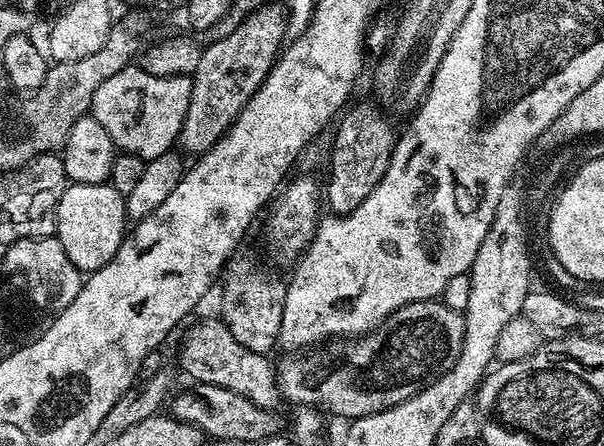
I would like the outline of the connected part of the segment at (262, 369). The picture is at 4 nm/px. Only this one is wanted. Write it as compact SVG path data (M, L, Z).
M219 317L204 319L189 329L188 336L180 343L180 357L192 378L189 380L222 385L222 389L236 391L259 407L276 409L282 403L280 388L276 385L276 367L271 363L271 358L246 349L246 345L241 345L235 339L234 333L230 333L230 329Z

